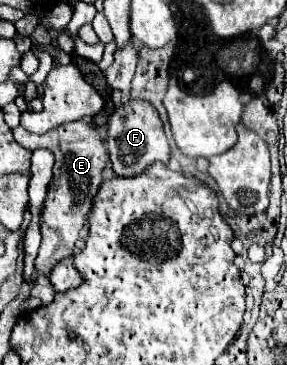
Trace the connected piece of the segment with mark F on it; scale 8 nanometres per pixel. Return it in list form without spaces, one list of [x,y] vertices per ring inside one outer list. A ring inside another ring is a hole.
[[[128,97],[126,101],[122,101],[108,121],[108,151],[110,151],[114,173],[122,177],[138,175],[154,161],[168,163],[170,149],[156,107],[152,107],[144,99]]]

